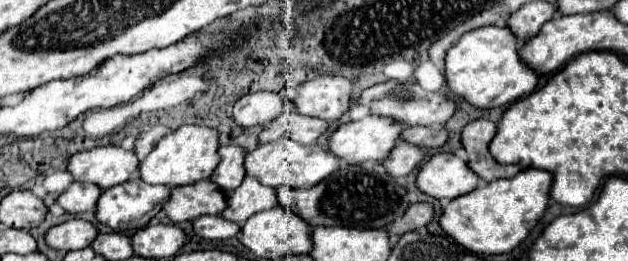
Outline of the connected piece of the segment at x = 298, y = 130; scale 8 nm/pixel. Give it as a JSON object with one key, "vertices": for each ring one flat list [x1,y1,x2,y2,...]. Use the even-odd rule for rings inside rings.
{"vertices":[[284,111,260,133,260,143,272,143,276,139,292,139,300,145,314,145,318,137,328,129,322,119,306,117,296,111]]}

